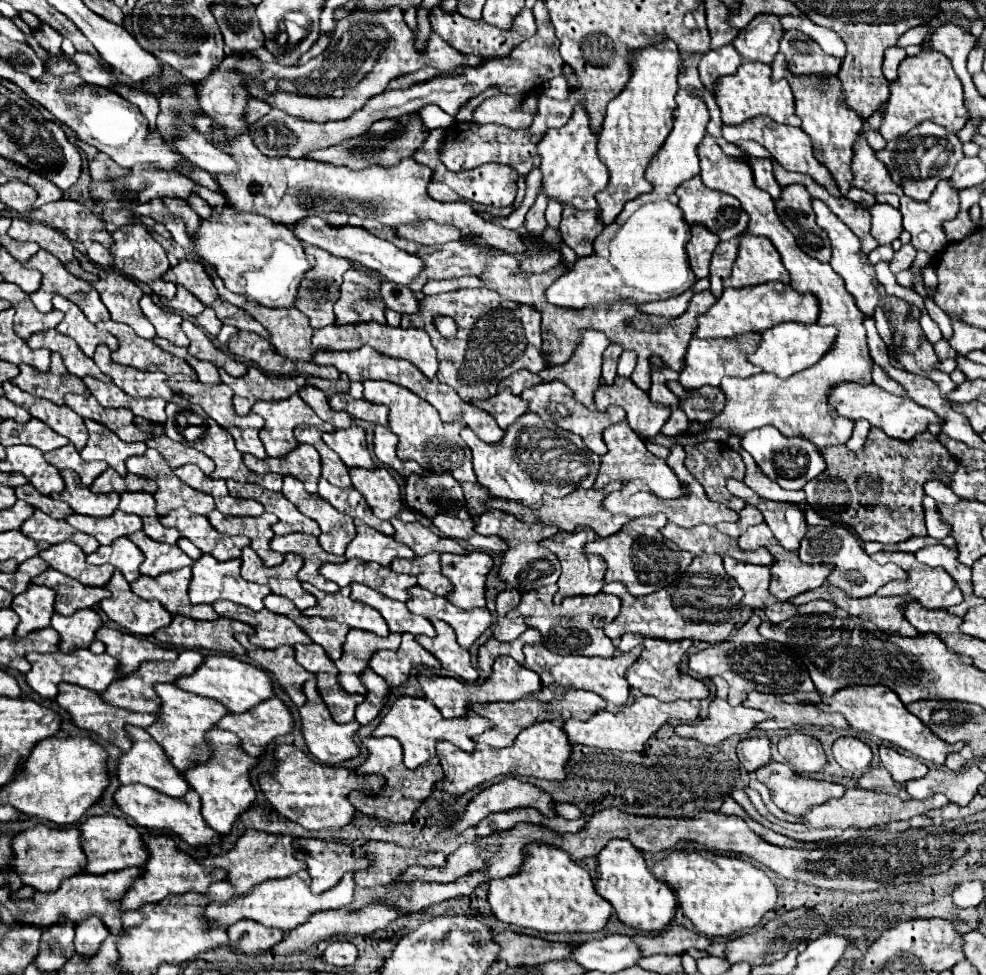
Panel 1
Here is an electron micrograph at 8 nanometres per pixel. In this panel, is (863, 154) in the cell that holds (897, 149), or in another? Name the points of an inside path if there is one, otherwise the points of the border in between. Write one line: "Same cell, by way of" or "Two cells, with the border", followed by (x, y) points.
Two cells, with the border (877, 151), (878, 160), (886, 165), (891, 179), (902, 187), (903, 195)

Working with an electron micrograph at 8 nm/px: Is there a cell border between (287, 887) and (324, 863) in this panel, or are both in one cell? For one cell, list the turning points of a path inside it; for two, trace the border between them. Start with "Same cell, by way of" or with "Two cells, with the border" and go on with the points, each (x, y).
Two cells, with the border (306, 868), (311, 878), (311, 891), (315, 892), (316, 894), (325, 892), (326, 890), (333, 888), (345, 876), (346, 872), (352, 871), (355, 873)

